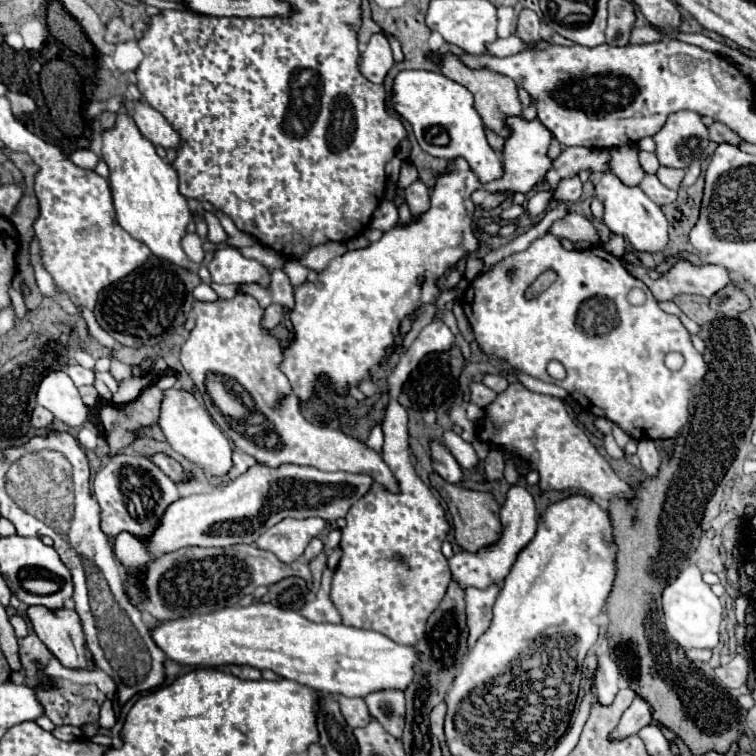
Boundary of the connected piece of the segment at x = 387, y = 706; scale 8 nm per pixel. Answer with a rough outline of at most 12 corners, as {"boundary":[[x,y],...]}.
{"boundary":[[371,692],[369,712],[387,732],[401,738],[403,692]]}

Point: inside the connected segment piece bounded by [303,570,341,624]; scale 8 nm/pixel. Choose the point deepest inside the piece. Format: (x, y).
(321, 609)

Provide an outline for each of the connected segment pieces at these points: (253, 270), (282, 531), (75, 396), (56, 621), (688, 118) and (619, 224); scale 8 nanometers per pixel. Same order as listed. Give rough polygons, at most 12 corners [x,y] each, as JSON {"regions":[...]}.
{"regions":[[[233,246],[207,264],[217,284],[269,284],[269,270]],[[285,518],[255,544],[295,562],[325,530],[323,518]],[[49,370],[37,388],[37,404],[67,426],[89,414],[65,370]],[[29,606],[35,634],[65,668],[91,668],[75,608]],[[673,112],[653,136],[663,166],[687,168],[709,144],[697,112]],[[605,172],[605,226],[633,250],[665,248],[669,222],[639,188]]]}

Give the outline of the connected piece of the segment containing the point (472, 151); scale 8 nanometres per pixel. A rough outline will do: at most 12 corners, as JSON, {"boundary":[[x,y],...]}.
{"boundary":[[401,70],[391,108],[431,156],[503,174],[471,92],[441,72]]}

